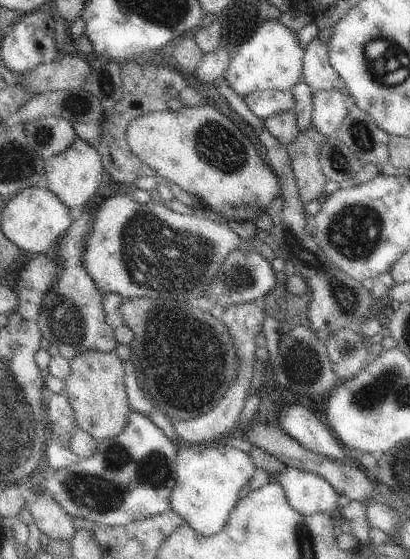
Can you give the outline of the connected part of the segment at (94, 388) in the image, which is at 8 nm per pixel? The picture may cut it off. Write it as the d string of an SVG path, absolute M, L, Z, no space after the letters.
M83 352L79 358L70 360L71 374L65 378L65 394L74 413L75 429L91 434L98 443L105 438L119 436L127 426L131 406L128 400L125 372L118 352Z

